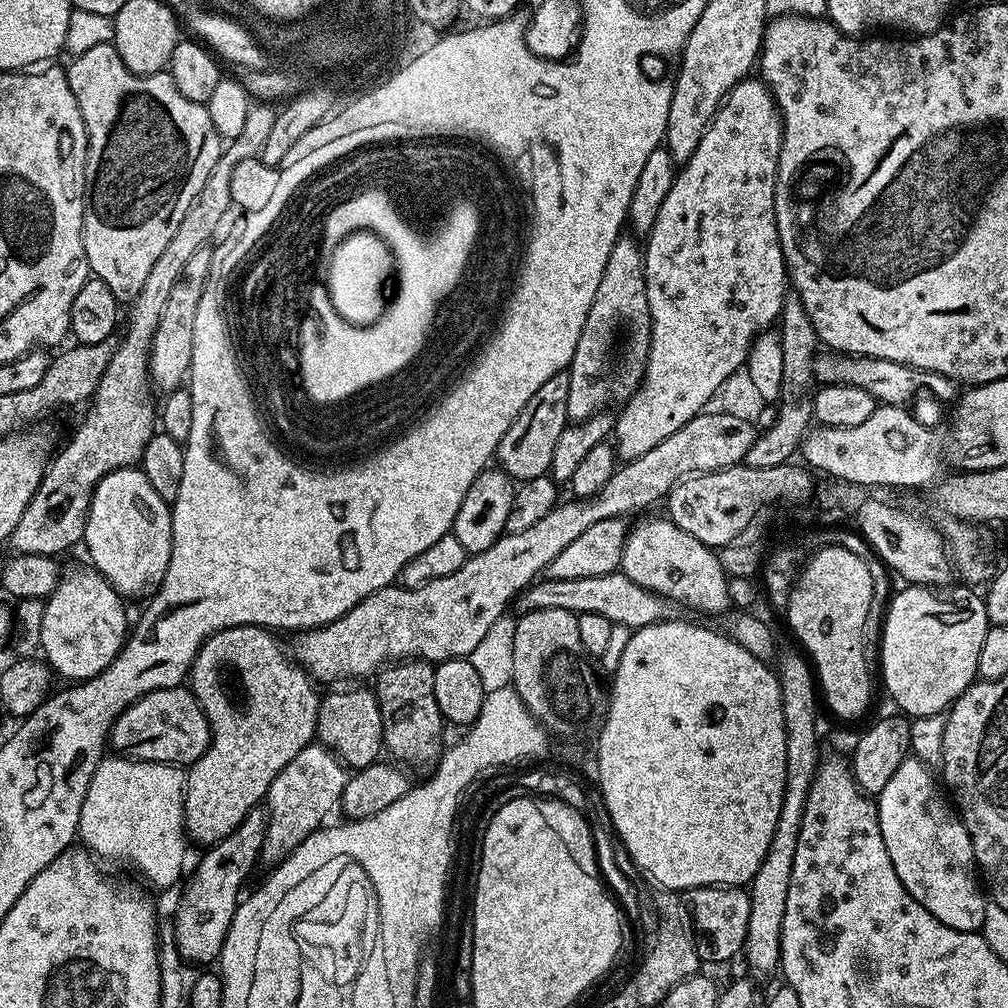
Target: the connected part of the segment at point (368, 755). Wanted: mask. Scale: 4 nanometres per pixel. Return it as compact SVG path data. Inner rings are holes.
M371 687L344 688L341 692L325 695L318 710L316 735L319 743L336 753L349 769L365 768L377 763L384 748L384 727L375 691Z

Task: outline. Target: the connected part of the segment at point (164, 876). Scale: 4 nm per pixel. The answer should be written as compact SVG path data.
M119 754L105 755L90 778L90 786L82 802L78 836L81 841L84 839L83 847L101 861L117 860L120 864L133 864L156 888L170 887L185 867L182 862L182 854L186 851L185 783L185 773L175 764L133 760Z

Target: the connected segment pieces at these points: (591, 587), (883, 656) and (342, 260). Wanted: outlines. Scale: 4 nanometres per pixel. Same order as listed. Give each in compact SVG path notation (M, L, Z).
M621 570L610 574L598 574L594 578L562 578L561 580L537 579L528 585L518 597L521 613L534 610L558 608L574 613L602 614L602 618L613 624L625 624L633 630L657 624L663 620L678 620L682 616L681 605L665 596L646 590L637 582L632 582Z
M904 586L904 589L893 598L888 604L888 613L884 616L884 633L880 636L880 672L884 675L884 688L892 695L892 700L897 704L899 711L905 717L915 718L917 716L929 716L930 714L938 714L951 708L953 702L960 697L967 688L977 679L978 676L978 653L982 650L982 641L985 640L986 634L990 627L988 619L988 606L983 595L975 596L975 591L969 590L967 587L953 587L951 590L945 591L945 596L939 596L939 591L933 590L931 587Z
M360 230L348 235L335 248L326 269L326 289L334 309L352 324L370 325L377 321L386 307L384 282L387 278L389 280L392 269L392 255L383 239L369 230Z

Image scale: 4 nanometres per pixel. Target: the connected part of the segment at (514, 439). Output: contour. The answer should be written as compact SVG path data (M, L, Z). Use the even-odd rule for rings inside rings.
M565 370L547 380L538 390L538 394L534 394L534 398L526 402L526 406L518 414L518 418L514 418L510 430L506 430L502 442L497 446L495 459L499 467L503 468L513 481L533 480L545 475L551 469L554 445L558 443L562 430L570 423L568 399L571 377L571 371Z

